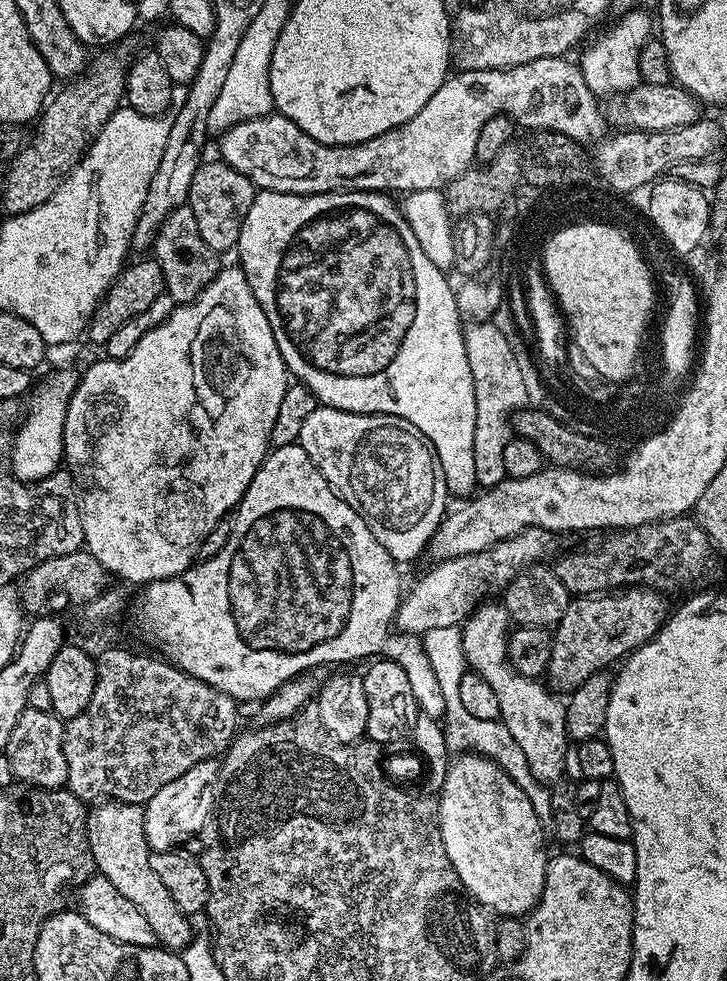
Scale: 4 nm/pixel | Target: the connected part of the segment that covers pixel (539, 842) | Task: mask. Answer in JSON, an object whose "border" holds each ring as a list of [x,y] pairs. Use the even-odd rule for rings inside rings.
{"border":[[[460,754],[451,761],[448,766],[448,773],[444,788],[438,793],[438,819],[440,822],[440,833],[442,834],[442,842],[446,846],[446,854],[450,858],[450,862],[454,866],[454,870],[458,874],[458,878],[464,884],[464,888],[468,891],[468,895],[476,901],[477,904],[485,909],[497,912],[500,918],[524,918],[535,908],[540,900],[540,895],[544,889],[546,882],[546,870],[550,859],[550,851],[544,845],[545,825],[541,824],[538,814],[534,810],[534,806],[530,806],[530,798],[526,798],[526,794],[522,790],[522,786],[518,786],[518,782],[514,782],[514,778],[510,778],[510,774],[506,774],[492,760],[486,759],[485,756],[477,756],[475,754]]]}

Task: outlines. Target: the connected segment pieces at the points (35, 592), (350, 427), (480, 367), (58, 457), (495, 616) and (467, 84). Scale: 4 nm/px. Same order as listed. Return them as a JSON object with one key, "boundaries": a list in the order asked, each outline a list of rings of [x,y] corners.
{"boundaries":[[[[87,550],[62,554],[34,566],[24,573],[18,584],[20,606],[29,617],[56,616],[67,608],[87,606],[109,587],[110,574]]],[[[318,406],[314,414],[306,418],[298,443],[306,454],[310,454],[328,485],[362,517],[366,526],[370,526],[374,538],[386,546],[393,560],[412,560],[427,549],[429,540],[446,515],[450,497],[436,451],[418,426],[410,426],[410,422],[397,416],[364,416],[360,412]]],[[[477,321],[465,329],[464,345],[470,348],[471,377],[474,379],[475,392],[475,432],[474,432],[474,468],[479,487],[492,488],[507,477],[505,470],[505,448],[512,439],[511,416],[527,405],[525,380],[526,372],[507,338],[493,321]]],[[[60,368],[53,376],[33,387],[26,400],[26,411],[14,436],[10,463],[12,472],[25,482],[44,480],[50,473],[61,467],[64,458],[64,427],[66,410],[74,390],[78,386],[81,373],[72,368]]],[[[481,603],[462,628],[467,667],[486,678],[486,682],[490,682],[494,689],[494,694],[498,694],[500,720],[506,726],[506,730],[514,734],[514,742],[518,742],[522,754],[526,754],[526,762],[530,762],[530,774],[534,774],[534,778],[545,786],[555,785],[555,780],[564,772],[564,763],[567,760],[569,763],[570,760],[565,701],[551,687],[543,688],[539,679],[523,676],[513,670],[508,660],[508,611],[503,603],[487,603]]],[[[564,56],[538,58],[534,62],[526,62],[513,68],[491,68],[490,70],[470,70],[469,72],[460,70],[455,74],[449,75],[442,87],[434,94],[434,98],[430,98],[430,102],[426,102],[426,106],[422,106],[422,110],[418,110],[418,114],[414,114],[414,118],[410,118],[402,126],[398,126],[394,130],[386,130],[386,134],[378,134],[361,144],[323,144],[314,138],[310,138],[310,134],[306,134],[297,124],[290,122],[290,118],[279,114],[269,114],[267,116],[259,116],[253,120],[247,120],[246,122],[238,122],[234,127],[229,128],[227,132],[223,133],[219,137],[219,159],[234,170],[238,170],[238,174],[246,174],[246,178],[250,178],[250,182],[256,185],[257,189],[265,192],[309,196],[310,194],[322,194],[323,192],[378,192],[381,194],[397,194],[396,192],[400,192],[399,194],[407,194],[409,192],[417,192],[418,190],[430,190],[431,188],[440,190],[452,180],[456,180],[468,168],[473,167],[476,160],[478,134],[482,134],[482,126],[486,126],[486,122],[490,122],[490,118],[501,114],[512,117],[513,121],[521,129],[528,128],[528,130],[535,130],[545,127],[546,130],[556,131],[558,134],[565,135],[566,138],[576,140],[583,146],[595,145],[597,142],[605,139],[610,132],[610,129],[608,129],[608,124],[610,125],[609,117],[606,115],[605,109],[604,112],[600,109],[600,104],[596,100],[599,100],[597,93],[592,92],[590,86],[586,86],[586,78],[582,78],[582,70],[579,63],[572,61],[571,64],[568,58]]]]}

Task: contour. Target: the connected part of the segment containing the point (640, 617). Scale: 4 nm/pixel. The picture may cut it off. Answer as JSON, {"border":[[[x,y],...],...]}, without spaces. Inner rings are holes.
{"border":[[[629,586],[615,594],[569,599],[566,614],[556,623],[552,637],[546,673],[547,679],[552,679],[551,687],[570,694],[595,672],[605,671],[607,664],[623,661],[628,653],[635,652],[660,631],[670,615],[668,600],[665,593],[647,586]]]}

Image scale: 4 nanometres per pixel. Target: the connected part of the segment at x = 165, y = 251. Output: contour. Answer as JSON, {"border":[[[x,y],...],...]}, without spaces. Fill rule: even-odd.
{"border":[[[187,206],[174,210],[166,218],[166,222],[160,225],[154,245],[154,259],[158,266],[162,266],[167,295],[173,296],[177,305],[188,304],[194,298],[198,298],[200,291],[220,273],[222,267],[221,257],[214,250],[210,250],[206,242],[202,242],[202,234],[198,234],[198,222],[194,222],[194,210]]]}

